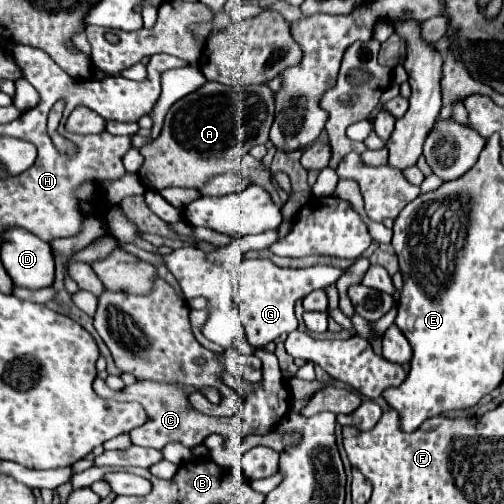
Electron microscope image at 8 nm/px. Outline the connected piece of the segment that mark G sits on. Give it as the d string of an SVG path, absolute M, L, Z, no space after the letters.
M244 259L232 271L232 285L236 289L236 305L240 307L242 327L248 343L252 347L266 347L280 335L292 333L298 327L294 317L294 303L300 297L306 297L314 289L324 289L330 283L336 283L342 275L342 269L316 265L308 269L284 269L274 265L270 259Z

